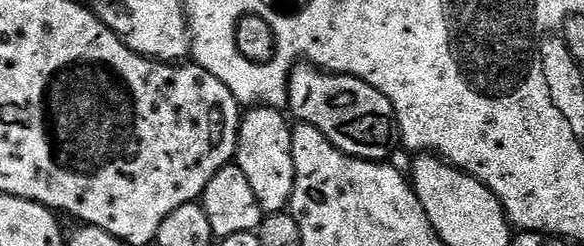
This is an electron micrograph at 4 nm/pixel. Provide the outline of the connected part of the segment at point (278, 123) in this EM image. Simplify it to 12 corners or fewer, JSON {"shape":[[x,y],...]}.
{"shape":[[273,107],[239,120],[234,162],[269,215],[288,210],[293,127]]}

